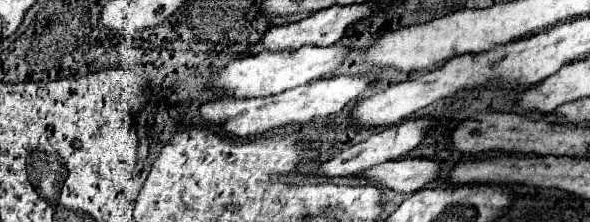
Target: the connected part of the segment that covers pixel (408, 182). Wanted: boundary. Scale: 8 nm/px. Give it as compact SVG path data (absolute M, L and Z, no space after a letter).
M405 158L397 162L385 162L381 166L373 166L361 176L355 176L359 184L375 184L381 188L389 188L397 194L413 194L421 190L427 182L435 180L439 172L439 164L427 158Z

